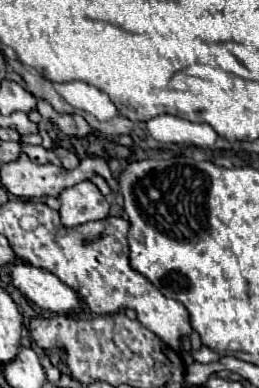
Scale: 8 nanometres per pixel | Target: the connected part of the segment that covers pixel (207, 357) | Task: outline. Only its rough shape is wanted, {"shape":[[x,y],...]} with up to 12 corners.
{"shape":[[200,346],[200,350],[192,352],[196,362],[210,364],[220,356],[208,346]]}

